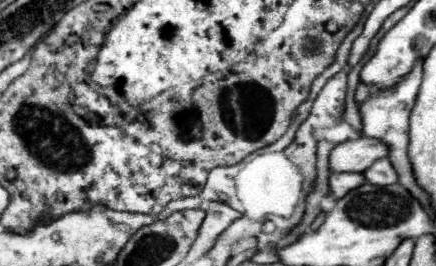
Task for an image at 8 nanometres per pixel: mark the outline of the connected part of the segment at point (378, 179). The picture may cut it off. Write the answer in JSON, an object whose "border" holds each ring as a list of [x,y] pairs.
{"border":[[[389,158],[377,160],[371,168],[367,168],[363,172],[363,176],[365,176],[365,180],[369,184],[377,184],[377,186],[389,186],[389,184],[395,184],[397,182],[397,172],[391,166]]]}

